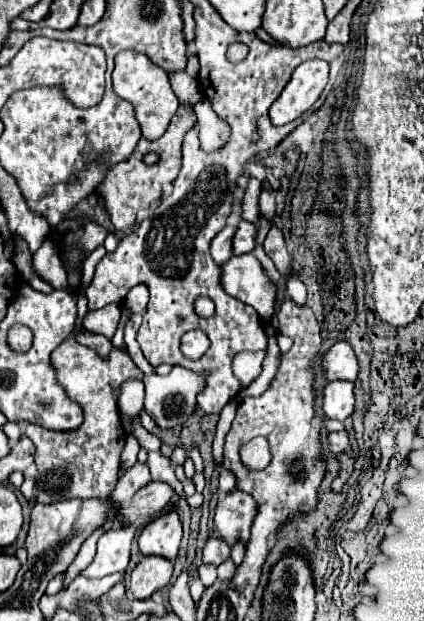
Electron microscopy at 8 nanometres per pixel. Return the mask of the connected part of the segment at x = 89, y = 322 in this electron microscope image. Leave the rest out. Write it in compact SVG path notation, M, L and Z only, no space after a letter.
M109 304L107 308L89 312L89 314L83 318L83 326L85 326L89 332L103 334L103 336L107 336L107 338L111 340L111 338L115 336L115 332L117 332L119 318L121 318L121 308L119 308L119 304Z

